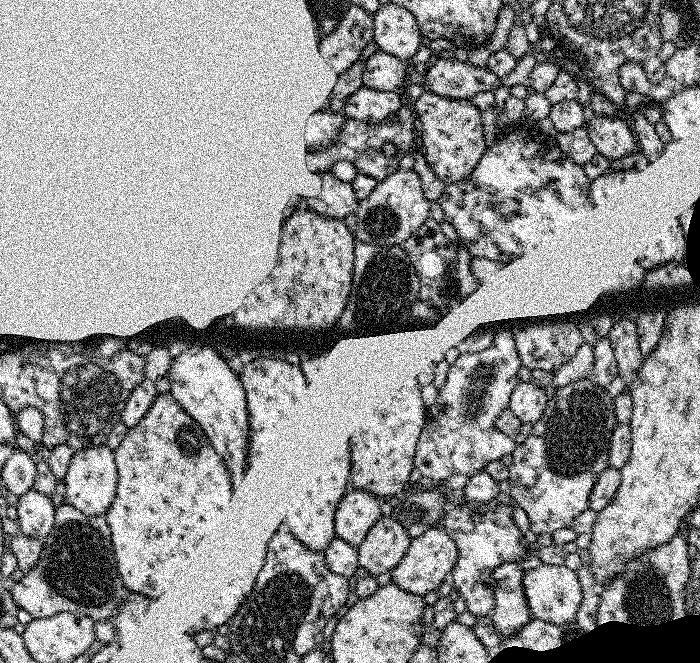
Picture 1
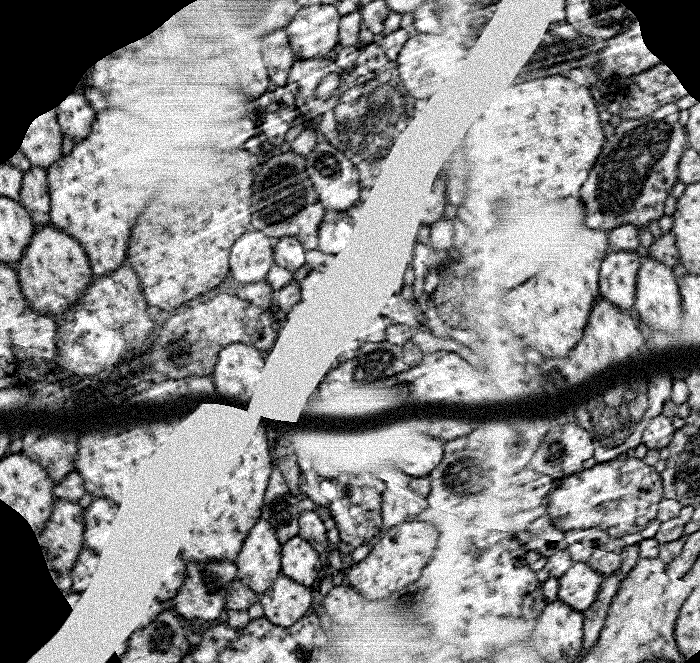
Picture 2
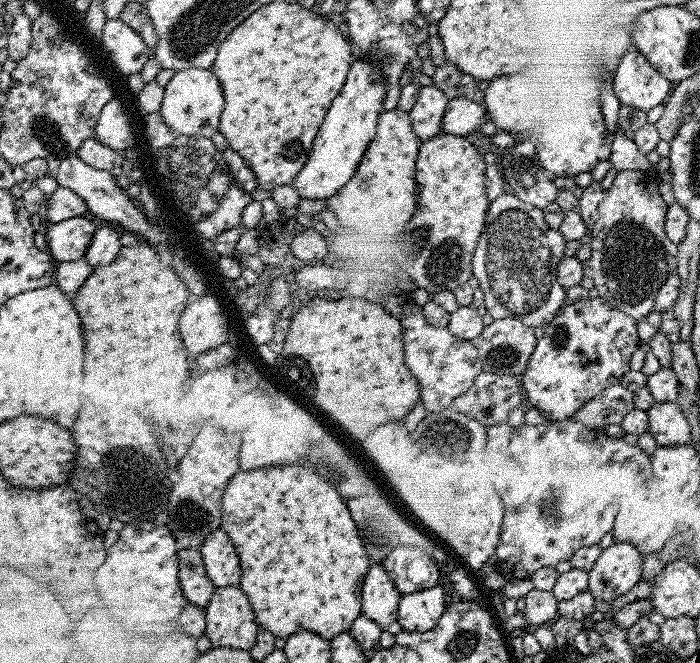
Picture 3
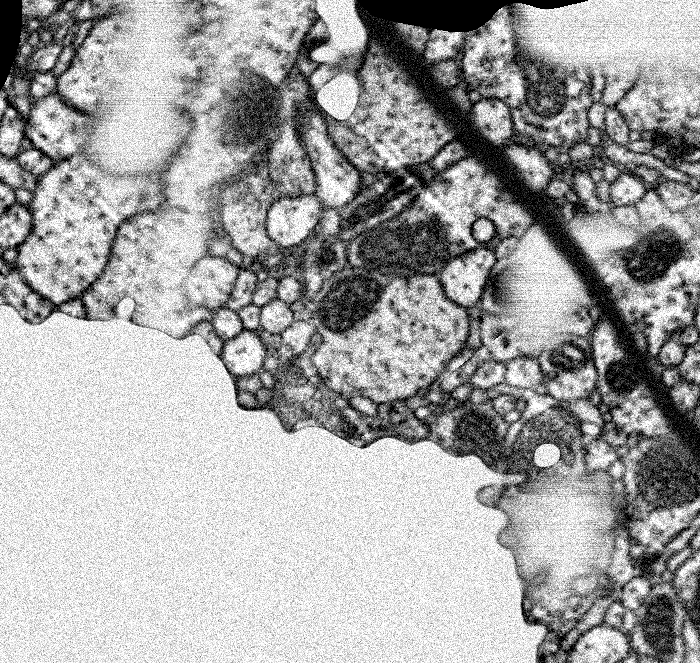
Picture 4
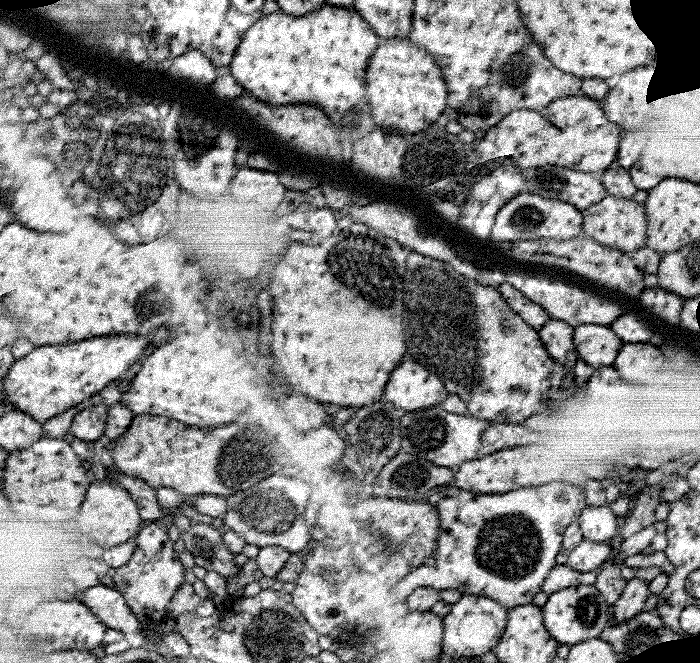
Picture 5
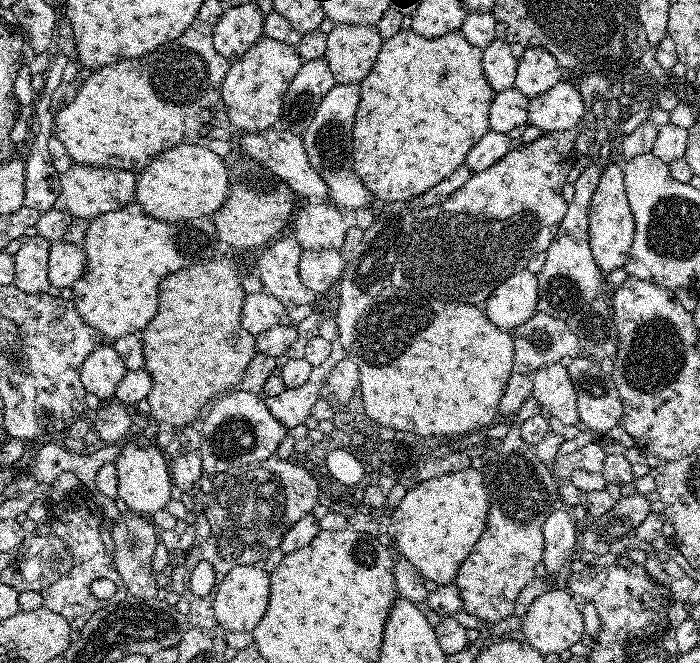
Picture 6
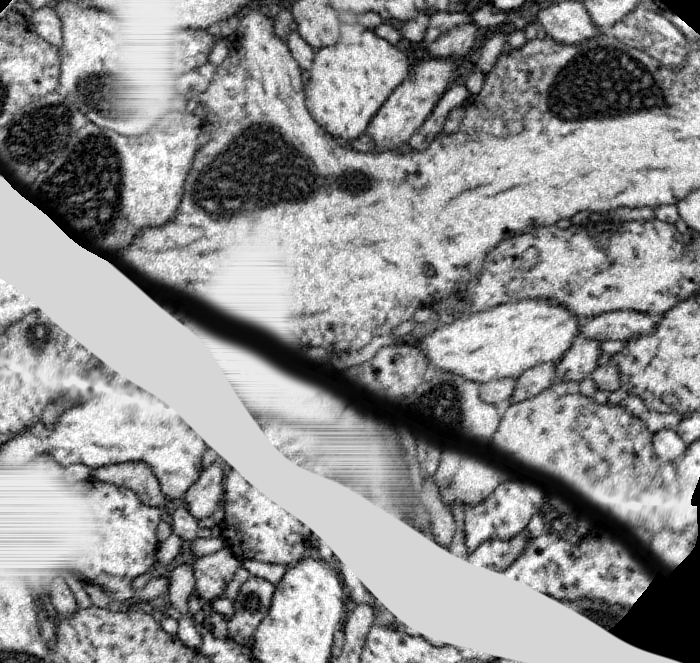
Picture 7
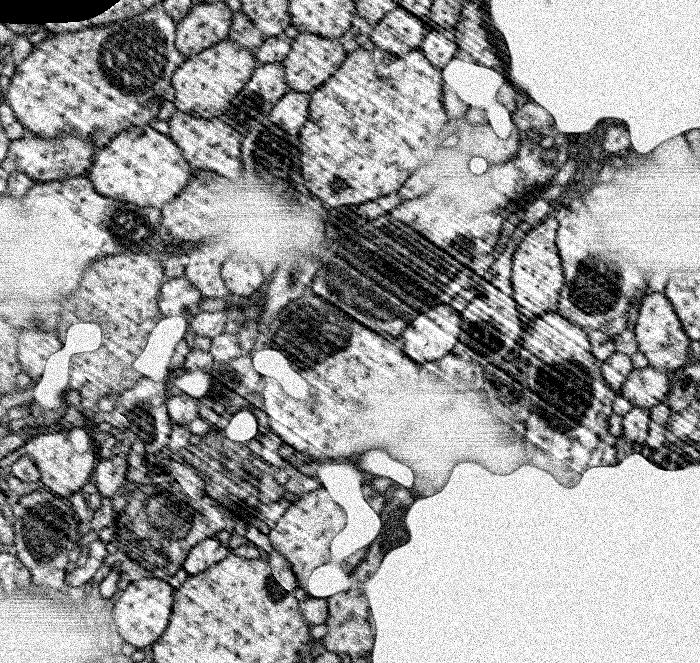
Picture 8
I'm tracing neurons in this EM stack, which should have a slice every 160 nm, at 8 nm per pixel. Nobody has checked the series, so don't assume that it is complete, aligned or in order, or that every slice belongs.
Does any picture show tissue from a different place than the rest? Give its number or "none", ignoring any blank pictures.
7

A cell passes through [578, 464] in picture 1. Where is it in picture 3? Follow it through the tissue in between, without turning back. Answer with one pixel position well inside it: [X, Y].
[630, 256]

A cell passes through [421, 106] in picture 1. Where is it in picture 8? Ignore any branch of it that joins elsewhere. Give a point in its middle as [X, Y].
[536, 274]

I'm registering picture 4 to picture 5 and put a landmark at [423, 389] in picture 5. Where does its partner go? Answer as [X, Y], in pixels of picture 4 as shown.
[479, 275]

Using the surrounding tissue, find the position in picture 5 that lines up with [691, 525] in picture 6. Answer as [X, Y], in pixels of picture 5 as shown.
[232, 638]

